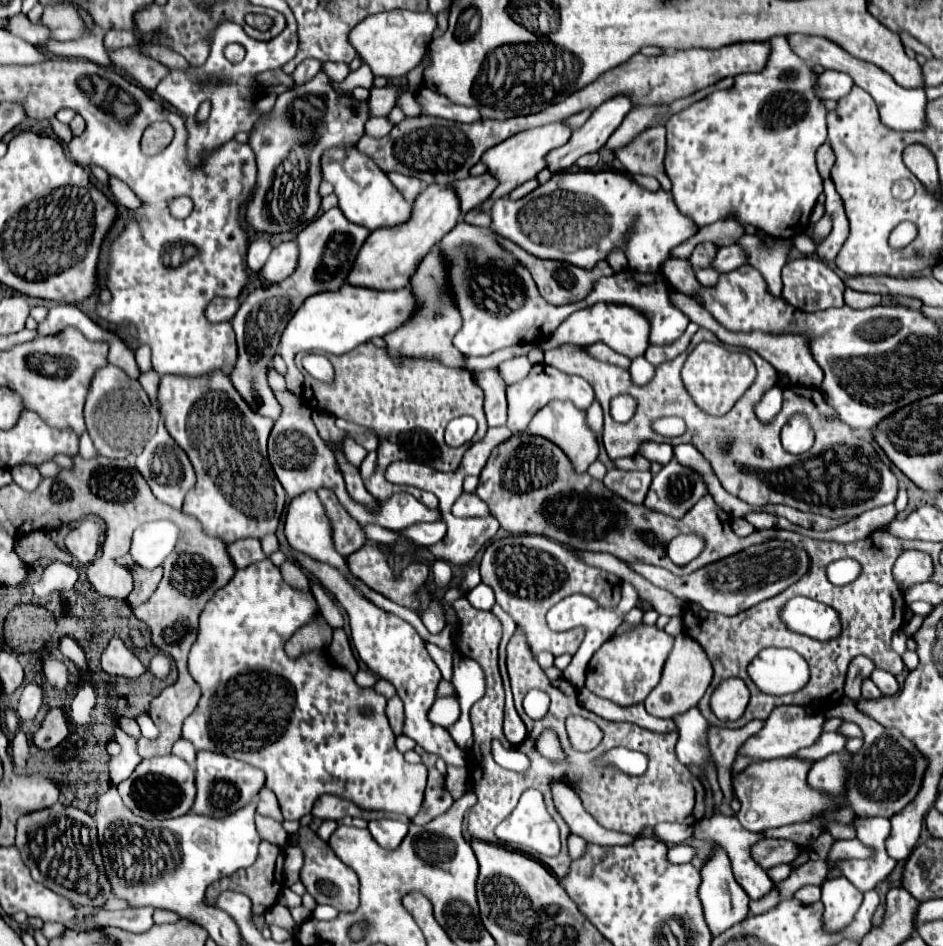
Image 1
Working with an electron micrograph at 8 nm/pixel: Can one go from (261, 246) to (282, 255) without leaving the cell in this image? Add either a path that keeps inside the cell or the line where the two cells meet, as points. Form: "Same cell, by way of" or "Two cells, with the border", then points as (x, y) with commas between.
Two cells, with the border (258, 273), (269, 259), (275, 244)

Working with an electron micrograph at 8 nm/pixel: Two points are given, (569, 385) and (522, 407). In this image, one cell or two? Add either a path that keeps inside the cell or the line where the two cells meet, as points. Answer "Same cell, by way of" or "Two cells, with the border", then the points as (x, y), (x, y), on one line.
Same cell, by way of (545, 393)

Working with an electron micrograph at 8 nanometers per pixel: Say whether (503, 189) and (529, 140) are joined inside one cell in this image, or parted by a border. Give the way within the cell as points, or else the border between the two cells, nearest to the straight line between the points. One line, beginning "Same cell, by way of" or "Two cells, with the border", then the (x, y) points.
Same cell, by way of (516, 164)

